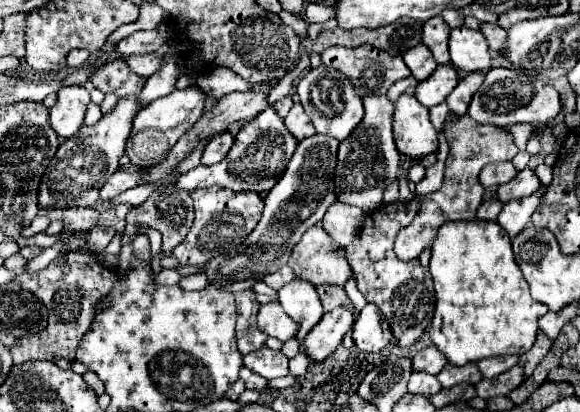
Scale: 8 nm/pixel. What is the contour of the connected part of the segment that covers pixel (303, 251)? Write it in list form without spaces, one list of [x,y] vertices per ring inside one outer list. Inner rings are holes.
[[[313,226],[303,234],[299,244],[293,248],[289,266],[299,278],[313,286],[333,284],[343,288],[353,276],[345,250],[339,248],[321,226]]]

